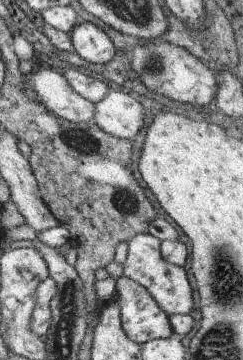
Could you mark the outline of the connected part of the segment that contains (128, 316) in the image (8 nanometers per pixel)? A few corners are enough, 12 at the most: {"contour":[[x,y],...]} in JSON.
{"contour":[[115,279],[122,326],[142,344],[173,336],[169,316],[142,285]]}

